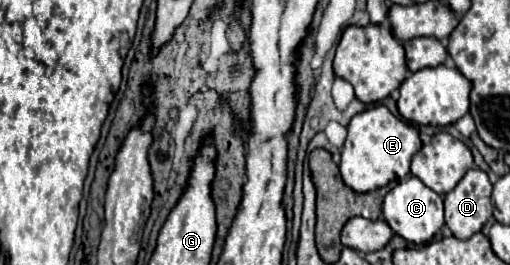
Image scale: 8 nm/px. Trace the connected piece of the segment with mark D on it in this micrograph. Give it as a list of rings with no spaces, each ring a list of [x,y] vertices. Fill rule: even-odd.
[[[472,168],[464,174],[458,186],[446,194],[446,226],[456,238],[470,238],[472,234],[480,232],[488,218],[492,217],[492,189],[488,174],[480,168]]]

